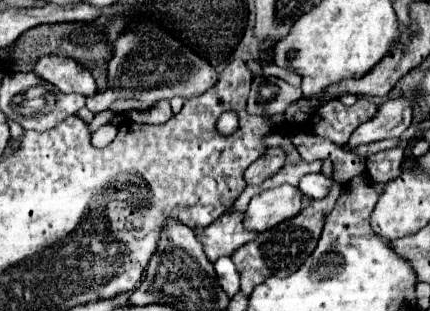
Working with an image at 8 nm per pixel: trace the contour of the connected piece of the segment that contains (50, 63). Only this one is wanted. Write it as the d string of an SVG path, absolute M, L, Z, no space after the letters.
M44 55L32 67L32 73L56 85L62 93L80 93L84 97L96 95L96 83L88 69L64 55Z

